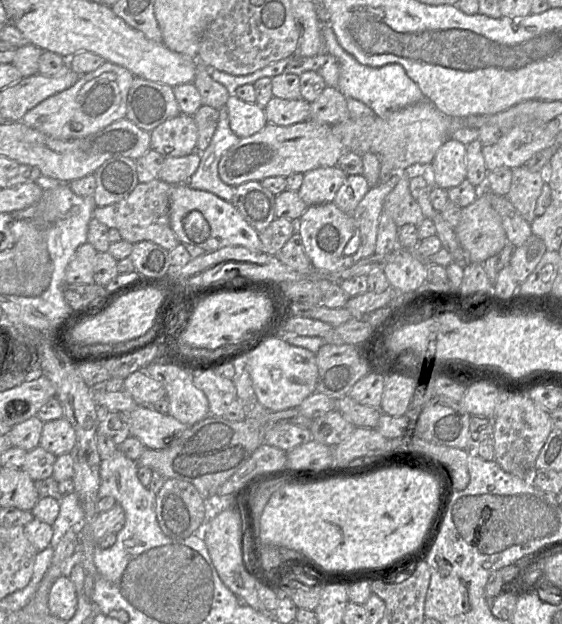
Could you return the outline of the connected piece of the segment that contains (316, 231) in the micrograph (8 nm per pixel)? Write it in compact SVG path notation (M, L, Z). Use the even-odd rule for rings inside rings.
M398 174L386 183L371 187L352 214L345 214L333 202L307 206L299 219L299 234L304 251L315 269L341 271L375 253L379 217L383 211L384 200L397 181ZM355 233L358 235L358 248L354 254L345 254L345 246Z

